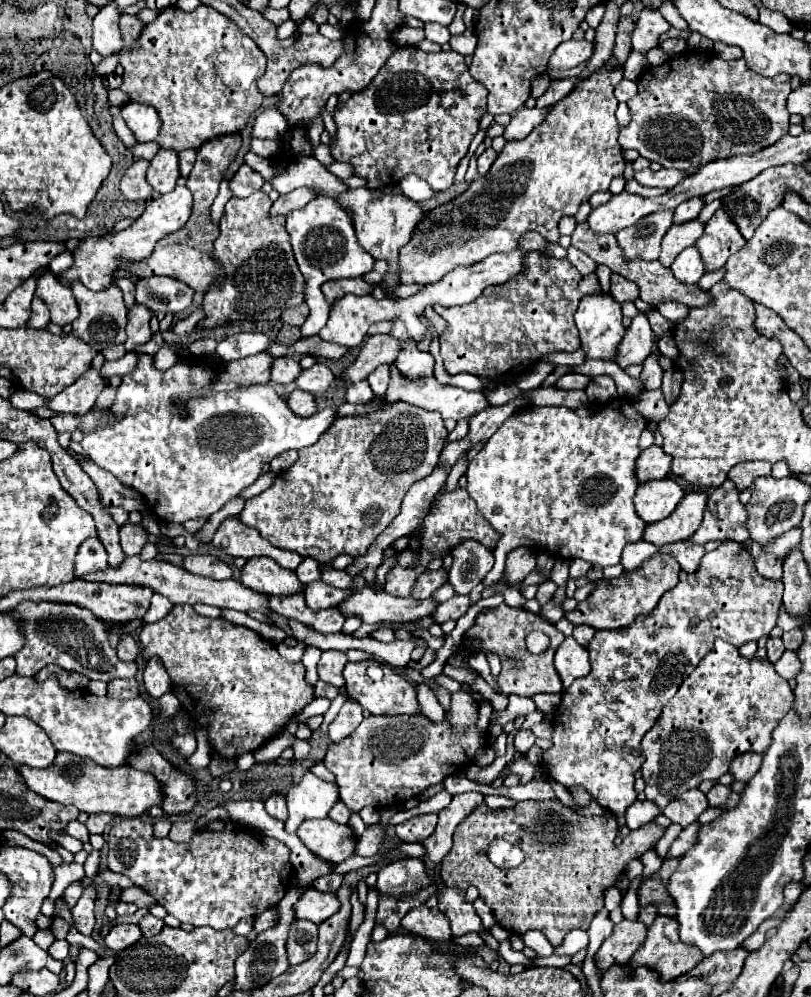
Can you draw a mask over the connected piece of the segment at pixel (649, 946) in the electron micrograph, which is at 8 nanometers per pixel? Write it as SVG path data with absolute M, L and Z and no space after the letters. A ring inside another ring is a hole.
M658 915L648 927L644 947L632 957L632 967L648 965L662 975L662 979L676 979L694 969L704 955L698 947L684 947L678 937L678 921L668 915Z

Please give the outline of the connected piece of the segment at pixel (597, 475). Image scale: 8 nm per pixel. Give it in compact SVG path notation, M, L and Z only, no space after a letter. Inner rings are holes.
M626 399L608 405L594 405L588 417L578 417L566 407L526 407L514 413L484 443L468 465L468 493L478 503L482 517L500 533L494 549L495 563L483 579L485 587L500 580L506 553L526 547L534 551L560 553L566 561L584 559L592 565L618 565L622 551L630 543L642 541L646 523L636 515L632 497L638 487L636 459L640 455L638 437L646 429L646 419Z

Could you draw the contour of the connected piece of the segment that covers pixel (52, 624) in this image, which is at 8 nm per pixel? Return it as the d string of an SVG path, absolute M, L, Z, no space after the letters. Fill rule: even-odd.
M22 603L16 611L10 611L14 619L24 621L24 635L26 645L20 653L14 655L16 659L16 673L32 677L42 667L56 663L68 671L78 671L88 675L90 679L98 681L112 681L116 677L130 679L138 673L138 663L130 661L124 663L118 659L116 647L120 641L118 635L112 635L100 619L96 619L90 611L72 605L58 605L58 603Z

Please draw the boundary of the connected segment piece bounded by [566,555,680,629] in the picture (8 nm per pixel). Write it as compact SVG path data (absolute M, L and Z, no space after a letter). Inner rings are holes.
M654 555L638 571L632 571L632 573L626 571L616 579L600 579L592 595L586 601L578 603L574 611L566 613L566 619L572 621L574 625L590 625L594 629L626 627L638 615L650 613L658 605L658 599L664 595L664 591L672 589L678 583L678 571L680 571L680 565L676 565L676 559Z

